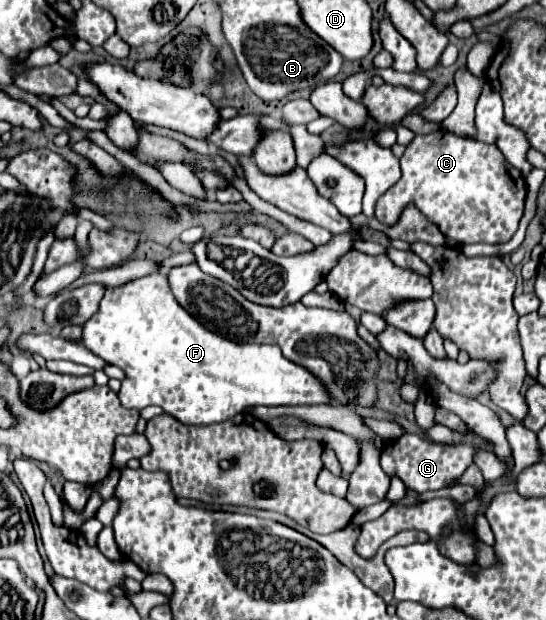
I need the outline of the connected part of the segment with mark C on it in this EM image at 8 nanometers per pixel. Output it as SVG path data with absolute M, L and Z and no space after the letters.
M437 128L429 134L415 134L401 156L401 172L401 178L377 200L375 216L381 224L397 224L403 210L413 204L443 236L457 244L503 244L517 232L527 186L525 178L509 168L497 146L459 138Z

